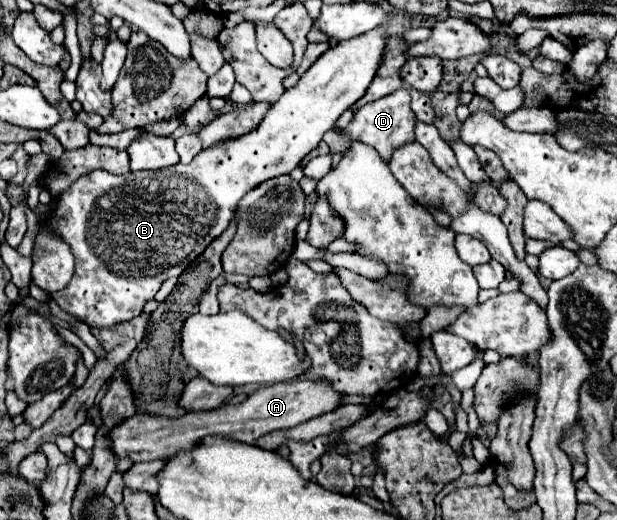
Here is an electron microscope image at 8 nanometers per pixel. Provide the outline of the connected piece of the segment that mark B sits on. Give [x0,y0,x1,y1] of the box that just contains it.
[48,27,386,327]

